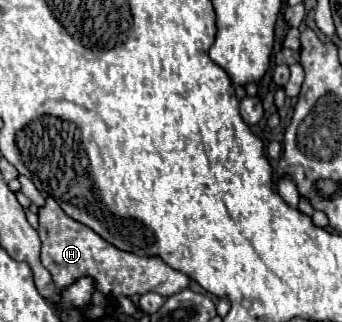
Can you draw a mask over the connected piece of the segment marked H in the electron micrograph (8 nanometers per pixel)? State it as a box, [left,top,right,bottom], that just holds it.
[39,198,191,298]

